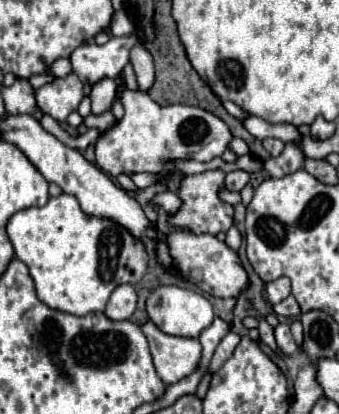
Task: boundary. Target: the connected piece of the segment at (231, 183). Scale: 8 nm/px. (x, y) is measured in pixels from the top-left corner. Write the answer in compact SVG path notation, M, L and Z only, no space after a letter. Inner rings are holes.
M232 171L226 175L226 189L228 191L242 191L244 185L250 183L250 173L246 171Z

